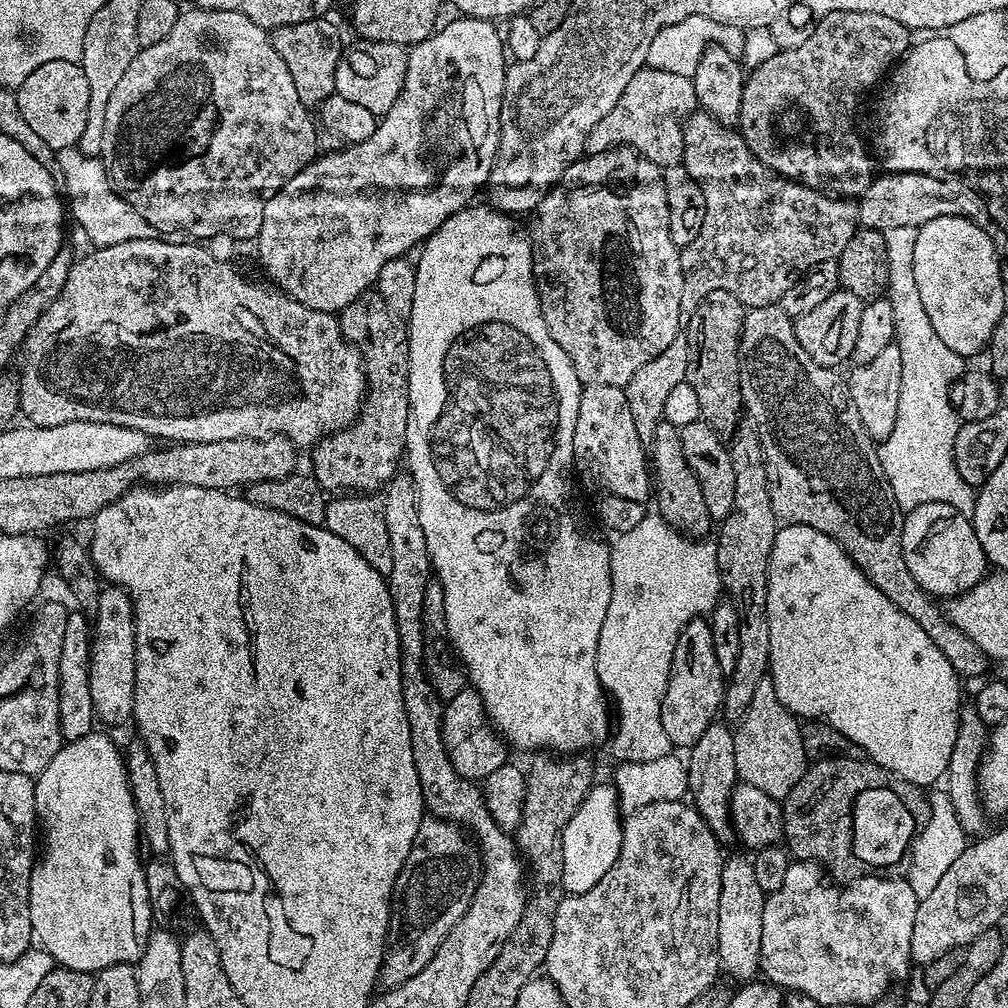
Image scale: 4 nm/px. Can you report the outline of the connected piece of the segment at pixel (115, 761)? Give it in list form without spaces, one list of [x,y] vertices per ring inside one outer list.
[[[93,730],[86,734],[86,738],[69,740],[60,745],[58,754],[50,758],[50,766],[42,770],[35,777],[36,782],[36,815],[39,827],[42,829],[42,847],[38,852],[38,859],[32,866],[30,874],[30,922],[32,935],[38,941],[43,951],[52,955],[53,961],[61,968],[78,970],[79,972],[97,973],[111,964],[135,965],[146,950],[148,936],[154,929],[154,913],[152,900],[148,896],[146,874],[144,873],[145,861],[140,860],[142,852],[142,837],[140,835],[140,819],[136,813],[136,803],[128,785],[128,766],[123,751],[116,749],[116,744],[108,736],[103,736],[100,730]]]

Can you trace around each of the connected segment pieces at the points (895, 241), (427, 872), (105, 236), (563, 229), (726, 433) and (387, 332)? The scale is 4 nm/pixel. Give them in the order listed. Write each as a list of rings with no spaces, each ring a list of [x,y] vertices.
[[[894,226],[883,229],[886,238],[886,262],[890,266],[887,300],[894,312],[895,345],[902,354],[902,386],[898,398],[898,418],[894,422],[894,430],[879,445],[882,470],[890,482],[890,490],[894,490],[894,498],[901,510],[917,508],[926,502],[946,502],[959,512],[971,514],[976,505],[977,489],[969,481],[958,474],[954,462],[954,438],[958,434],[961,421],[952,407],[950,399],[952,385],[964,375],[966,360],[962,356],[953,356],[938,338],[934,326],[930,326],[930,318],[926,315],[926,306],[922,306],[922,298],[918,295],[918,285],[914,279],[914,242],[918,242],[918,229],[914,226]]]
[[[431,814],[425,815],[418,826],[418,834],[414,834],[414,846],[402,866],[392,888],[392,912],[388,916],[388,945],[384,948],[384,961],[380,967],[381,989],[387,990],[402,986],[418,970],[422,970],[434,958],[434,950],[442,946],[442,938],[450,934],[454,922],[466,914],[470,902],[474,898],[474,890],[480,881],[482,865],[480,849],[476,847],[473,837],[458,824],[448,820],[440,820]]]
[[[79,147],[57,148],[55,154],[55,167],[60,168],[59,179],[62,181],[63,195],[66,197],[67,211],[71,219],[73,216],[77,226],[84,231],[89,245],[105,248],[118,242],[150,240],[157,235],[156,228],[150,226],[150,222],[146,222],[146,218],[142,218],[142,214],[138,214],[138,210],[134,210],[134,206],[123,200],[112,187],[108,172],[104,169],[103,159],[84,156],[80,153]]]
[[[627,146],[611,148],[605,152],[599,152],[593,156],[587,154],[575,160],[566,170],[566,174],[562,174],[562,178],[553,188],[545,192],[542,202],[538,202],[538,206],[534,210],[528,228],[526,224],[526,235],[532,241],[532,273],[536,279],[536,289],[538,290],[538,298],[540,299],[540,309],[542,310],[542,318],[546,322],[546,330],[550,330],[550,334],[554,338],[554,342],[558,342],[558,346],[562,346],[562,350],[566,350],[566,354],[570,358],[570,362],[574,366],[574,374],[578,374],[581,385],[597,384],[598,386],[618,386],[624,388],[630,378],[634,378],[634,374],[638,370],[642,370],[642,366],[646,366],[646,362],[650,362],[654,358],[658,358],[658,354],[662,354],[662,350],[666,350],[666,346],[670,346],[670,342],[674,342],[674,338],[682,330],[680,322],[680,307],[682,306],[682,262],[680,261],[680,249],[676,247],[674,238],[670,238],[670,210],[666,202],[666,190],[664,189],[664,173],[661,165],[650,162],[645,156],[639,156],[636,151]]]
[[[714,290],[706,294],[686,326],[686,381],[698,396],[700,419],[705,420],[721,438],[731,437],[742,420],[744,399],[740,393],[740,332],[744,328],[745,311],[745,305],[736,293]]]
[[[375,290],[363,292],[350,306],[338,314],[340,329],[349,344],[364,361],[366,391],[356,421],[340,432],[333,432],[319,440],[311,449],[311,475],[328,494],[376,494],[383,489],[391,476],[396,475],[405,459],[406,422],[408,421],[408,334],[401,321],[392,317],[386,305]]]

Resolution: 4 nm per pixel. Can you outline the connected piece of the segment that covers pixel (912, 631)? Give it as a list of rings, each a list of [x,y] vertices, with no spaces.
[[[785,524],[777,531],[768,563],[766,614],[770,622],[768,671],[774,690],[778,694],[778,702],[782,702],[782,706],[789,708],[792,715],[797,718],[821,720],[834,726],[834,730],[838,730],[838,734],[846,734],[846,738],[850,738],[850,742],[858,745],[861,753],[873,764],[898,774],[906,782],[929,786],[928,784],[936,784],[939,780],[941,783],[945,779],[950,766],[950,754],[954,754],[954,738],[958,738],[958,722],[962,707],[962,701],[960,701],[961,677],[956,675],[954,666],[950,666],[950,662],[946,662],[946,654],[942,654],[942,650],[938,650],[938,646],[934,646],[934,642],[930,642],[926,630],[922,630],[922,626],[918,626],[918,622],[914,622],[909,616],[902,614],[902,610],[898,610],[898,606],[894,606],[894,602],[890,602],[890,598],[886,598],[886,594],[882,594],[882,590],[878,590],[878,586],[874,586],[868,580],[866,574],[862,574],[862,570],[858,570],[856,563],[844,553],[842,546],[838,546],[838,542],[834,542],[834,538],[830,538],[822,530],[814,530],[810,526],[801,524]]]

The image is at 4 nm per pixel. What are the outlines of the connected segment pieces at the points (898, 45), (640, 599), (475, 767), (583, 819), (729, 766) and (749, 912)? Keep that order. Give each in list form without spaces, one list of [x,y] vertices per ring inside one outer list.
[[[862,10],[825,12],[817,20],[820,21],[811,25],[802,46],[773,51],[773,56],[766,57],[753,72],[747,73],[738,131],[753,154],[785,180],[797,180],[837,198],[859,198],[872,184],[878,169],[869,145],[867,148],[856,133],[856,107],[904,59],[910,47],[910,30],[902,22],[894,22],[894,18],[886,18],[886,14]]]
[[[659,514],[644,516],[634,530],[619,533],[613,540],[616,541],[610,544],[610,607],[606,609],[606,619],[598,634],[596,651],[600,684],[614,701],[614,731],[610,736],[612,756],[613,761],[625,764],[654,762],[654,758],[669,755],[672,748],[670,738],[666,738],[666,730],[662,730],[660,715],[678,634],[692,620],[710,613],[722,596],[716,545],[677,532]]]
[[[464,686],[461,692],[447,697],[442,714],[442,742],[446,746],[446,754],[454,766],[454,770],[462,778],[473,782],[482,782],[498,766],[509,763],[509,745],[505,744],[500,733],[492,727],[488,716],[484,713],[484,703],[475,688]]]
[[[593,783],[586,798],[582,798],[582,806],[574,810],[574,818],[566,822],[566,830],[562,834],[562,882],[565,893],[573,896],[586,894],[586,890],[598,886],[598,882],[606,878],[620,853],[623,833],[622,809],[615,787],[611,783]]]
[[[714,722],[706,726],[702,738],[698,738],[698,742],[694,742],[692,747],[687,749],[686,767],[691,803],[698,815],[706,822],[706,826],[710,826],[710,830],[721,845],[728,846],[728,843],[734,840],[731,802],[732,792],[738,783],[734,766],[733,729],[724,722]]]
[[[729,855],[722,866],[722,890],[718,904],[718,954],[723,975],[733,976],[728,977],[733,981],[748,982],[755,977],[752,975],[760,972],[765,895],[762,886],[758,886],[751,859],[747,855]]]

